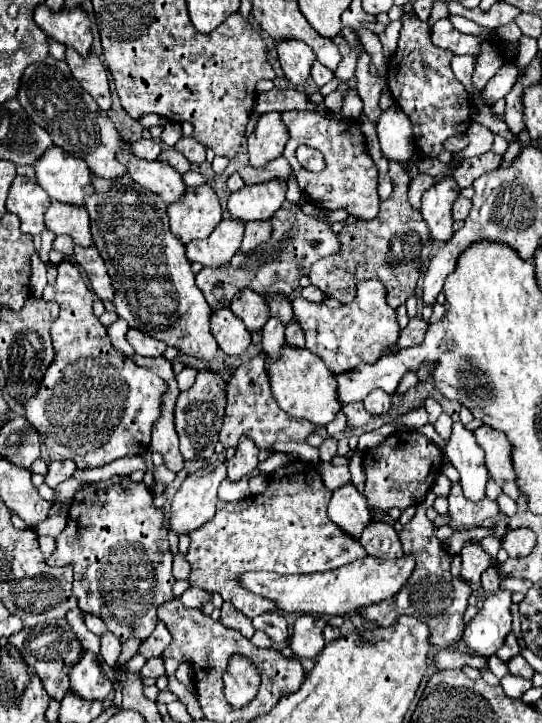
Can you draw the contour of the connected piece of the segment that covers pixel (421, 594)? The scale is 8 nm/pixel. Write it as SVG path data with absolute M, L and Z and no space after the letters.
M429 492L425 496L425 500L421 504L417 504L417 514L399 532L403 552L413 554L417 558L417 566L415 566L411 578L405 582L405 586L393 598L387 598L379 604L365 606L359 612L365 620L375 622L377 626L391 626L403 614L417 616L421 622L429 624L431 644L441 650L441 648L455 646L463 636L463 628L465 628L463 612L467 608L467 598L471 596L471 586L463 578L453 578L449 572L449 564L451 564L453 556L443 550L441 540L437 540L433 534L431 520L425 516L425 510L433 504L433 500L435 500L435 494Z

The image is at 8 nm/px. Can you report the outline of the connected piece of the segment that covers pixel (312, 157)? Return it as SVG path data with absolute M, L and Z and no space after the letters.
M309 146L297 148L297 154L295 156L297 156L299 164L305 166L307 170L311 170L311 172L321 172L325 168L325 160L323 160L321 152L317 152L317 150L309 148Z

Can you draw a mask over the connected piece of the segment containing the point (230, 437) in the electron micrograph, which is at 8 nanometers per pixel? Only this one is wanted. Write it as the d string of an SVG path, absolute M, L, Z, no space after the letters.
M263 352L257 354L255 358L247 360L247 362L243 362L241 366L237 366L231 380L227 382L225 394L227 394L227 406L225 406L223 428L219 432L219 442L225 448L237 448L239 440L243 436L247 436L247 438L251 438L255 442L257 448L267 450L277 440L303 442L315 430L315 426L309 424L309 420L291 418L285 410L281 410L277 400L273 400L273 392L271 392Z

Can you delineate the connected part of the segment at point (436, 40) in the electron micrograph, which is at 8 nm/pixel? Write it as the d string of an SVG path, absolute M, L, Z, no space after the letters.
M437 20L431 26L431 42L439 48L451 50L453 54L471 54L471 56L479 56L481 52L481 44L489 42L495 48L501 46L501 40L497 36L473 36L473 34L463 34L457 28L453 28L453 24L449 20Z

